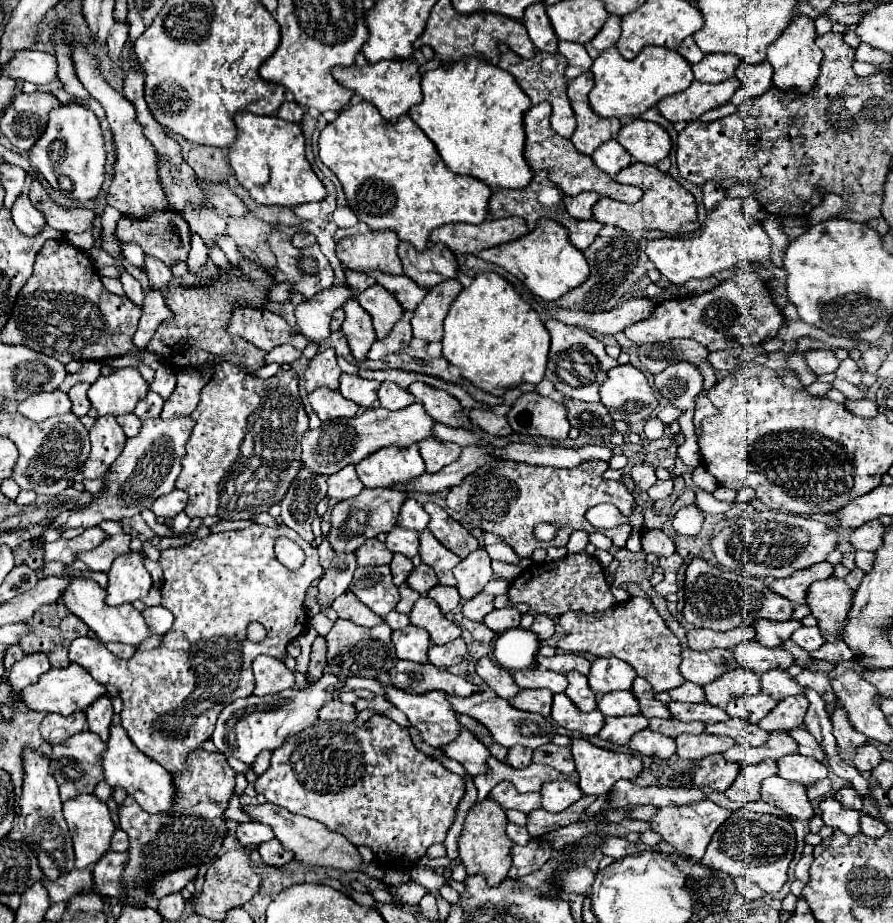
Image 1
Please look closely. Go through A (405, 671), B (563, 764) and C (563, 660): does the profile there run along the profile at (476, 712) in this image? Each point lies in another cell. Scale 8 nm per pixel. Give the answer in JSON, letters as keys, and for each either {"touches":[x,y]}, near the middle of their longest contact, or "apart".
{"A":{"touches":[462,696]},"B":{"touches":[542,745]},"C":"apart"}

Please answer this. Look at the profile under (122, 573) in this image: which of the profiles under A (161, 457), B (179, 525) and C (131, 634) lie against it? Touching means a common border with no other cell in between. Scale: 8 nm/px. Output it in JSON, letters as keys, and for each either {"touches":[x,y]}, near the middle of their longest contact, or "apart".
{"A":"apart","B":"apart","C":{"touches":[113,605]}}

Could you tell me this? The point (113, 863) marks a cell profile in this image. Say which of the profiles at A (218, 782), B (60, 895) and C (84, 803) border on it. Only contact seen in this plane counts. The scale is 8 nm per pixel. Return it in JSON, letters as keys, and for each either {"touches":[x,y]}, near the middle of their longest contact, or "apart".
{"A":{"touches":[121,874]},"B":{"touches":[92,878]},"C":{"touches":[100,859]}}

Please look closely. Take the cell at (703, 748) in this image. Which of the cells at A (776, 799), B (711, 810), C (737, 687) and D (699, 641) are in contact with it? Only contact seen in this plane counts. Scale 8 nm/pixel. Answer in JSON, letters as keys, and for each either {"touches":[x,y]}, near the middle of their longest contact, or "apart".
{"A":"apart","B":"apart","C":"apart","D":"apart"}

